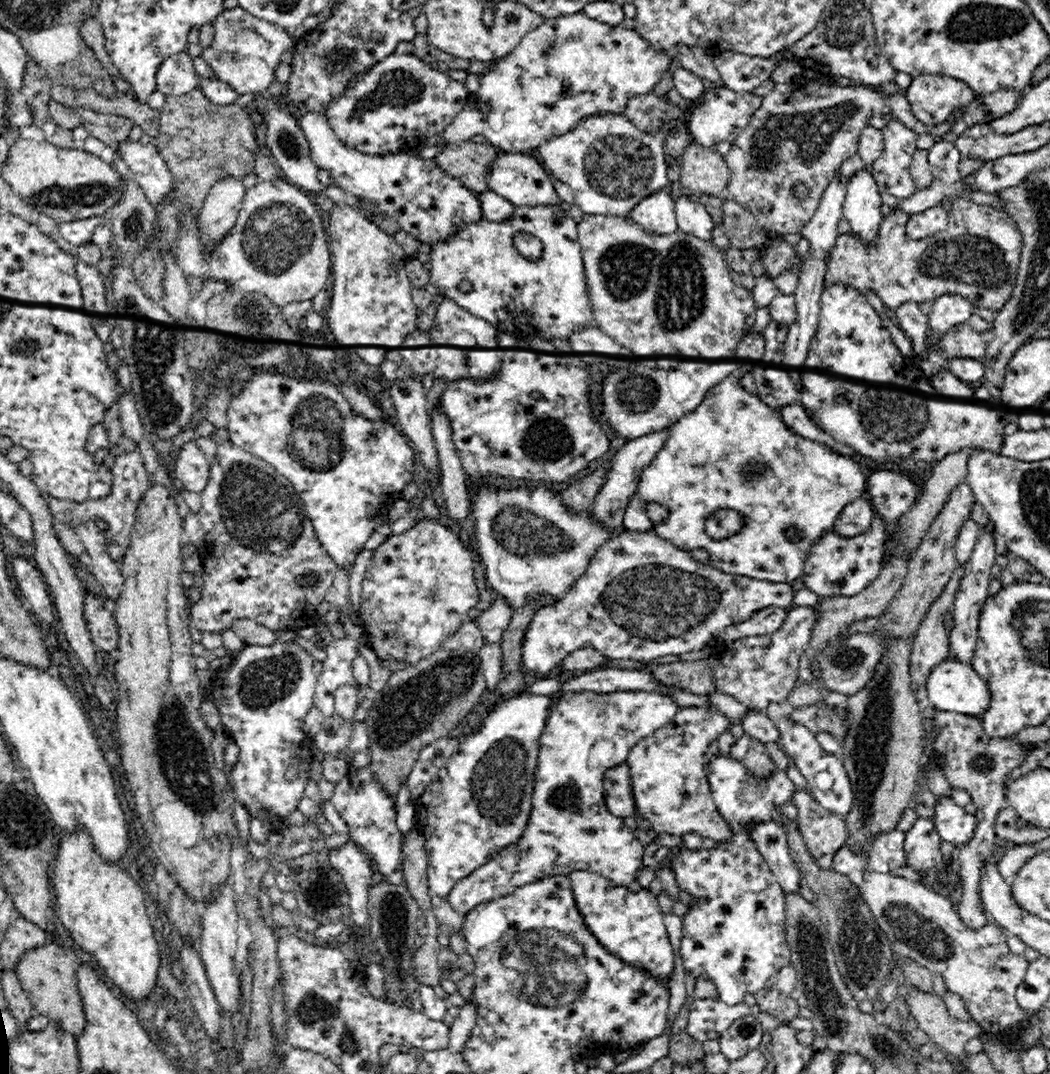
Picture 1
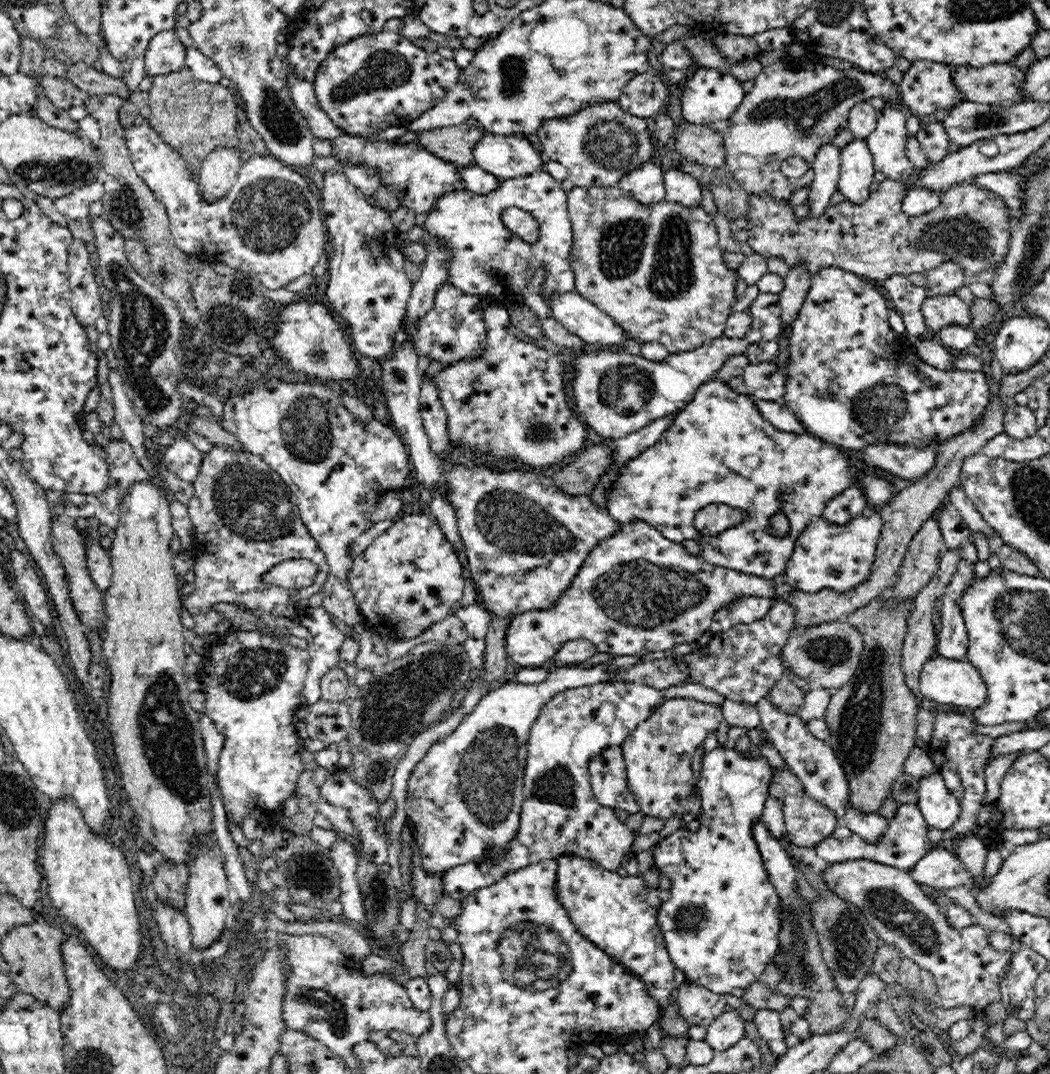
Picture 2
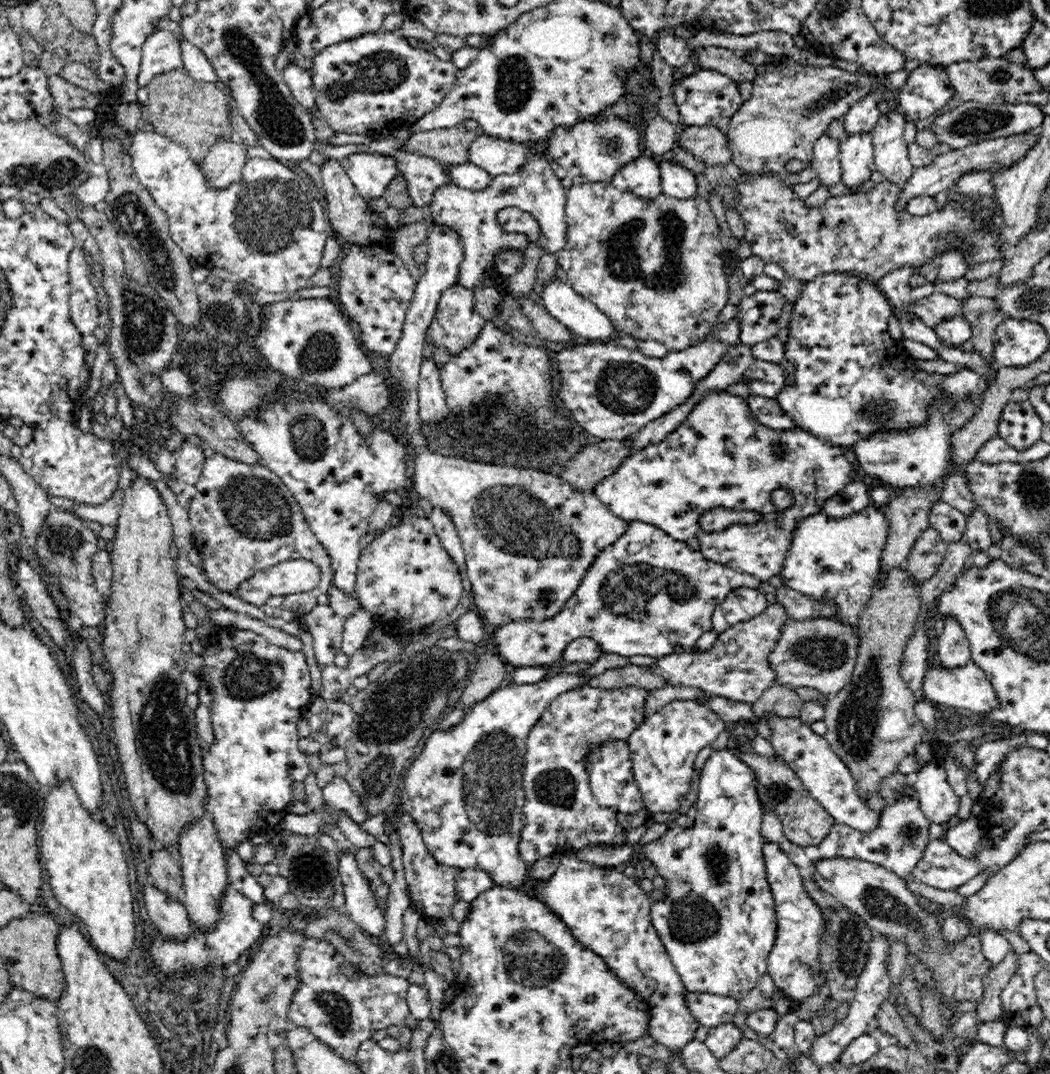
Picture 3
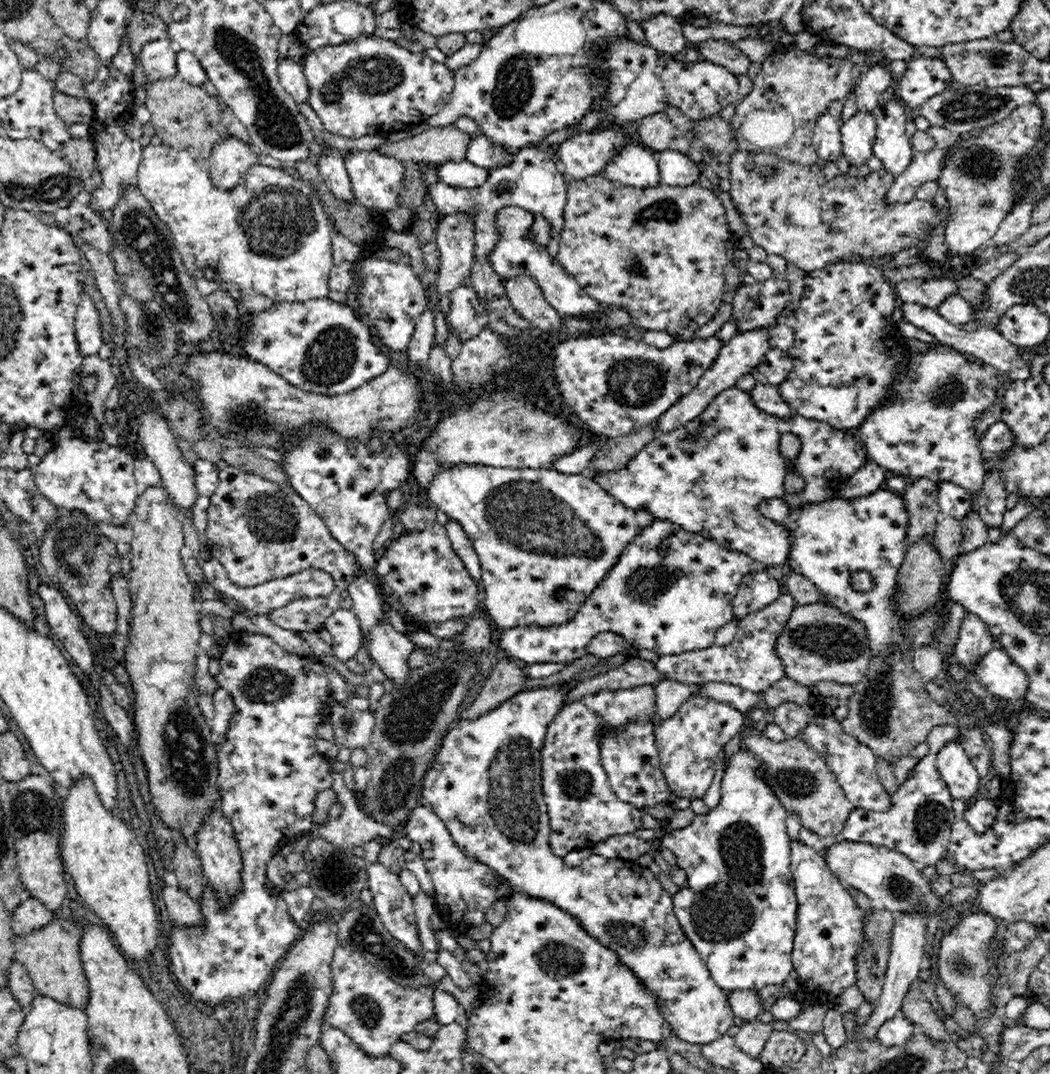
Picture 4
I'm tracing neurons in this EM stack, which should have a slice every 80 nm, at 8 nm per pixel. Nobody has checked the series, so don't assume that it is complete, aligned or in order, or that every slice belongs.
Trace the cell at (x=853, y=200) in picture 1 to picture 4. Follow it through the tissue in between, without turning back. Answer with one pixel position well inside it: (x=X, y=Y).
(x=858, y=139)

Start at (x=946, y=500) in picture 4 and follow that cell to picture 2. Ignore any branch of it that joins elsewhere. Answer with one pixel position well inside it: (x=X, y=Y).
(x=956, y=532)

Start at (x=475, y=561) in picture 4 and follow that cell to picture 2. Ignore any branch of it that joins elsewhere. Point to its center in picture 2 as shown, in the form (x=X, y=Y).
(x=445, y=515)

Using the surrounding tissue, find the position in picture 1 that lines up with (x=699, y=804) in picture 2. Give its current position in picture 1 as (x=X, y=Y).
(x=711, y=816)

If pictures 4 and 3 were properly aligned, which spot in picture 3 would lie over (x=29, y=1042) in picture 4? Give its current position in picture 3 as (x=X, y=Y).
(x=0, y=1028)

